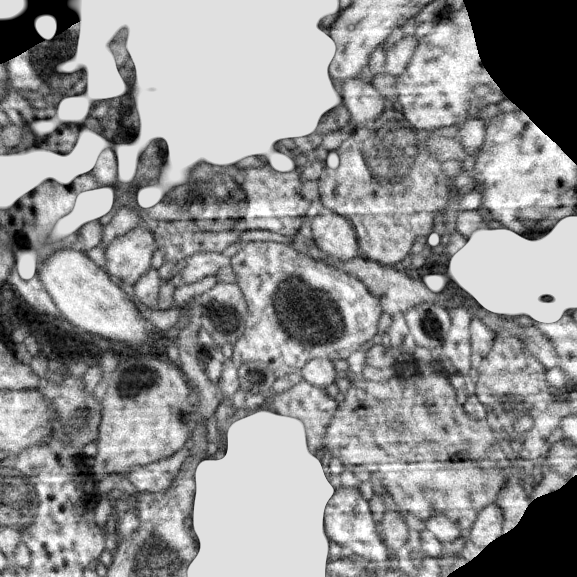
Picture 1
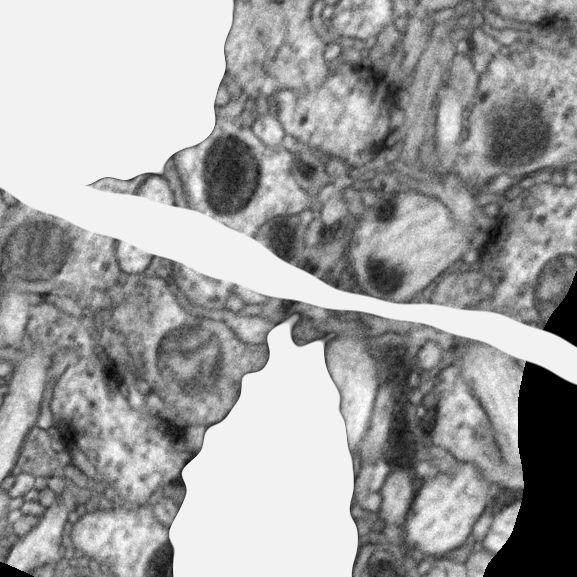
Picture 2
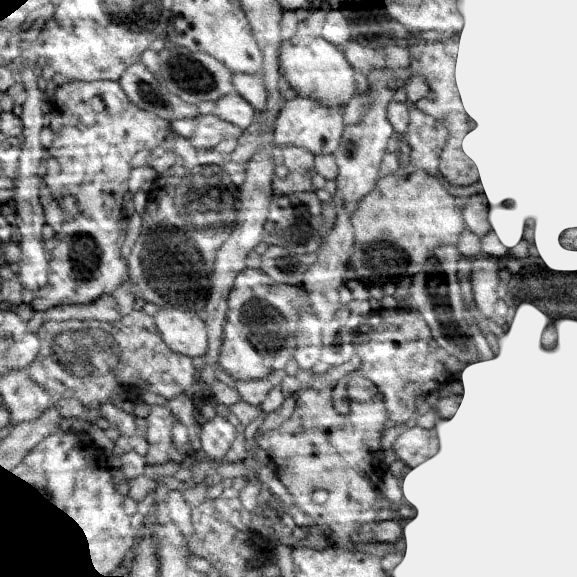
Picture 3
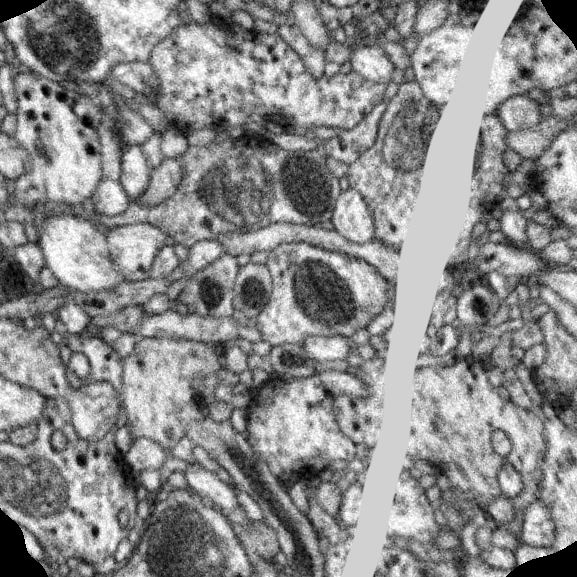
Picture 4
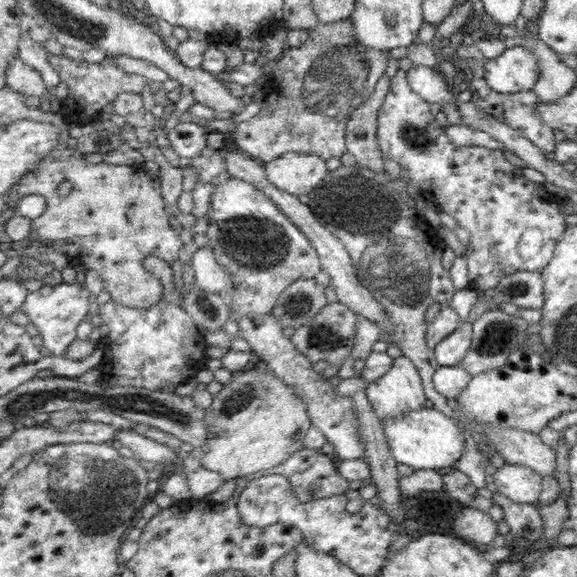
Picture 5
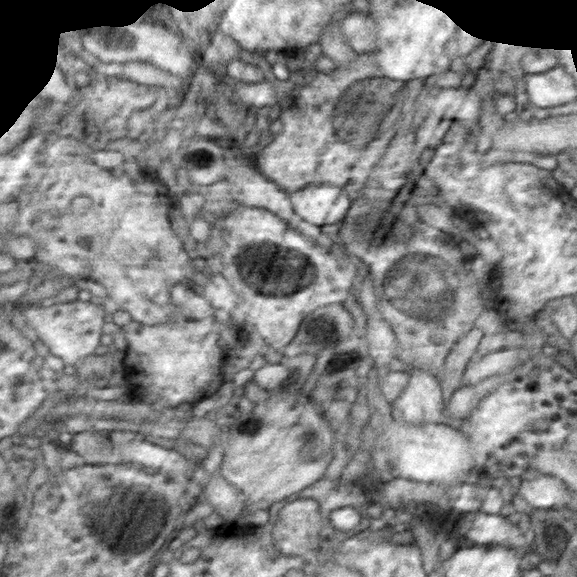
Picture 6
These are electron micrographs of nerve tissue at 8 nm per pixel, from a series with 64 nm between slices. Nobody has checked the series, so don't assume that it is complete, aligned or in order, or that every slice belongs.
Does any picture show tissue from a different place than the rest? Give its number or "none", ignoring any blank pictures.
none

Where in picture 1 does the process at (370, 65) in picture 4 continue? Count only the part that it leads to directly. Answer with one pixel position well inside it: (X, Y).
(363, 103)

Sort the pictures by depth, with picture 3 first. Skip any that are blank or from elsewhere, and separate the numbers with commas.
3, 5, 4, 6, 2, 1

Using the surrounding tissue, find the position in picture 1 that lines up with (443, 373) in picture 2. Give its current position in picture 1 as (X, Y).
(34, 379)

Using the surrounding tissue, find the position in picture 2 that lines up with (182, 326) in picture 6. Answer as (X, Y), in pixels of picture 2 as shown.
(313, 109)

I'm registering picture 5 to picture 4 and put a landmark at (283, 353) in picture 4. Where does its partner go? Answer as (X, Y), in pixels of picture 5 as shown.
(220, 317)

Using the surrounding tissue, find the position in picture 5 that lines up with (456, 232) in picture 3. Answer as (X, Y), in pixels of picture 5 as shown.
(214, 461)

